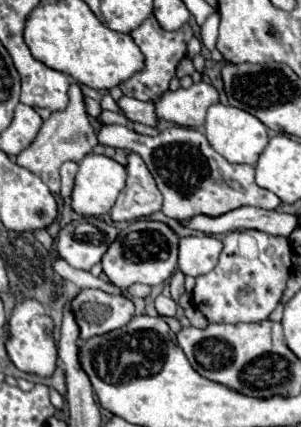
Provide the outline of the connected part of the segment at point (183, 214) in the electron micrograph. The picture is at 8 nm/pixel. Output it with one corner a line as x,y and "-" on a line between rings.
102,125
102,129
98,131
98,143
138,153
154,175
160,193
164,195
162,213
178,221
188,221
196,215
220,217
244,205
260,209
278,209
282,203
274,193
254,183
252,165
228,163
210,147
208,139
198,129
170,127
154,137
146,137
138,135
132,127

